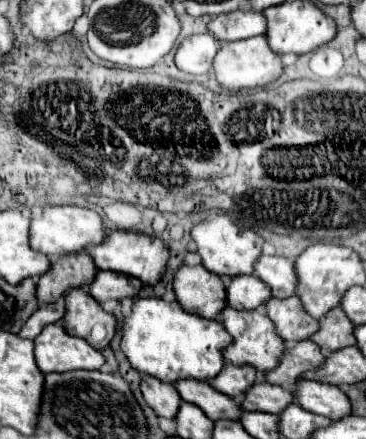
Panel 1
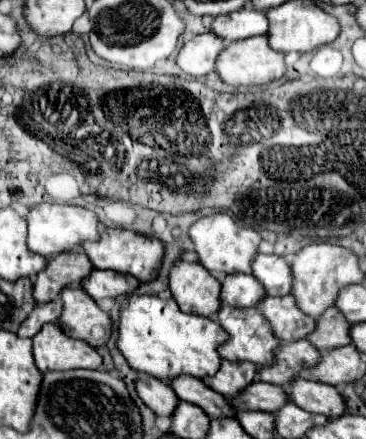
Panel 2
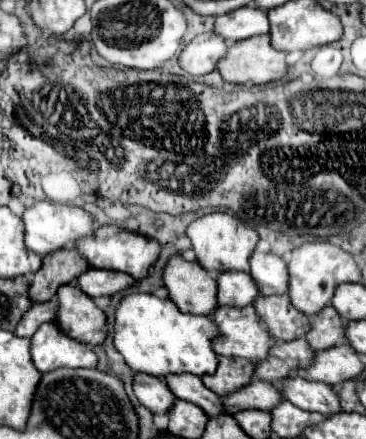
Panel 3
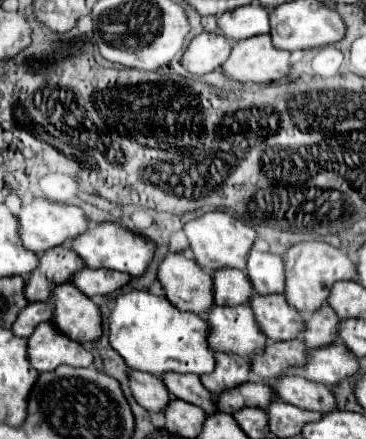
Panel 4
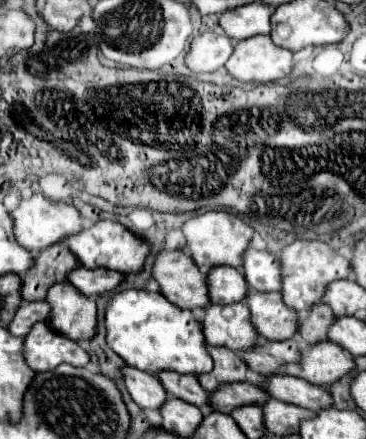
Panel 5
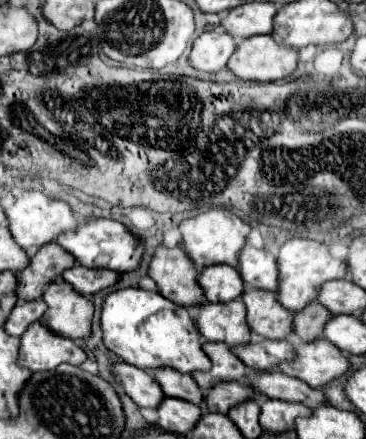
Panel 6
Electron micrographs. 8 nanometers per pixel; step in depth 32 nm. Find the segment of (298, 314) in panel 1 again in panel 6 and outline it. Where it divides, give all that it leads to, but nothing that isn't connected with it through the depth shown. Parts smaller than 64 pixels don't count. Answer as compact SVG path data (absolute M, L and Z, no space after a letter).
M250 288L242 294L242 300L248 308L248 324L254 334L282 340L292 332L292 312L276 300L276 292Z

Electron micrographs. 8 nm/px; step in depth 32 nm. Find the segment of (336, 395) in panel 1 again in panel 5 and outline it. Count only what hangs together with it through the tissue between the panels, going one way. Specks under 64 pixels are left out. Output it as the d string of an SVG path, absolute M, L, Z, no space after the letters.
M276 374L276 376L266 378L266 382L262 386L268 390L268 394L272 398L282 400L282 402L298 404L298 406L304 406L314 412L332 408L332 396L324 386L308 384L306 380L300 380L296 376Z

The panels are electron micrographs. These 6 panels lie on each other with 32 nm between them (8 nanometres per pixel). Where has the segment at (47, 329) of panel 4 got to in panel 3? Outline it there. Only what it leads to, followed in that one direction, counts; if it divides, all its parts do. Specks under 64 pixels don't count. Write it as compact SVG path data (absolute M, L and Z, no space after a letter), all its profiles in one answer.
M48 322L32 336L32 362L40 372L56 368L96 368L98 356L84 342L68 338L58 324Z

